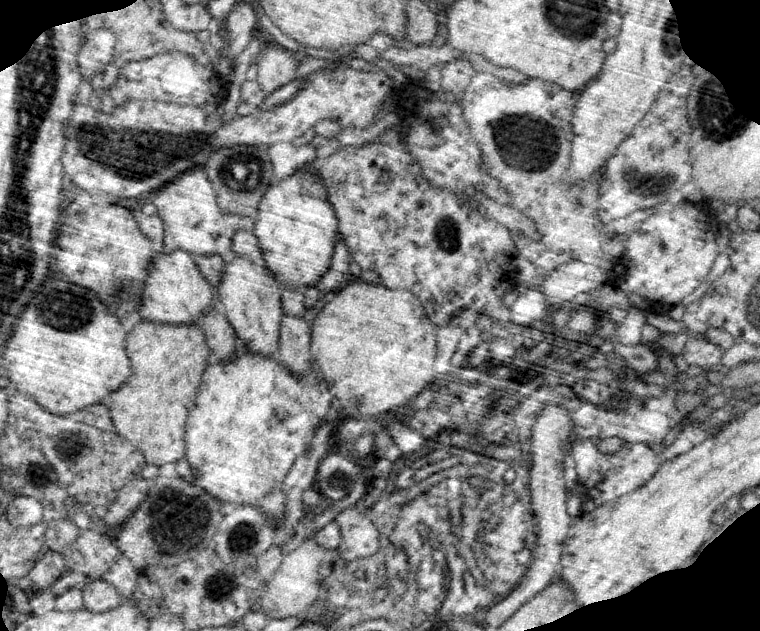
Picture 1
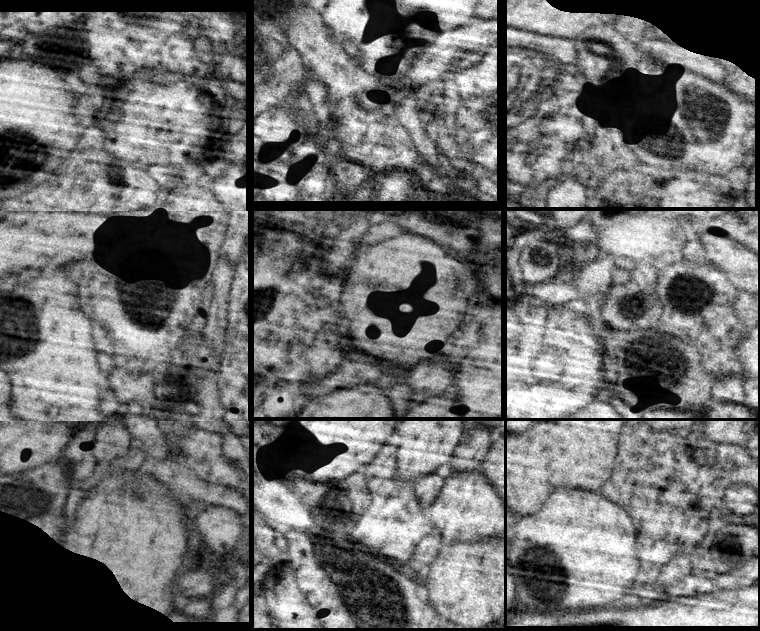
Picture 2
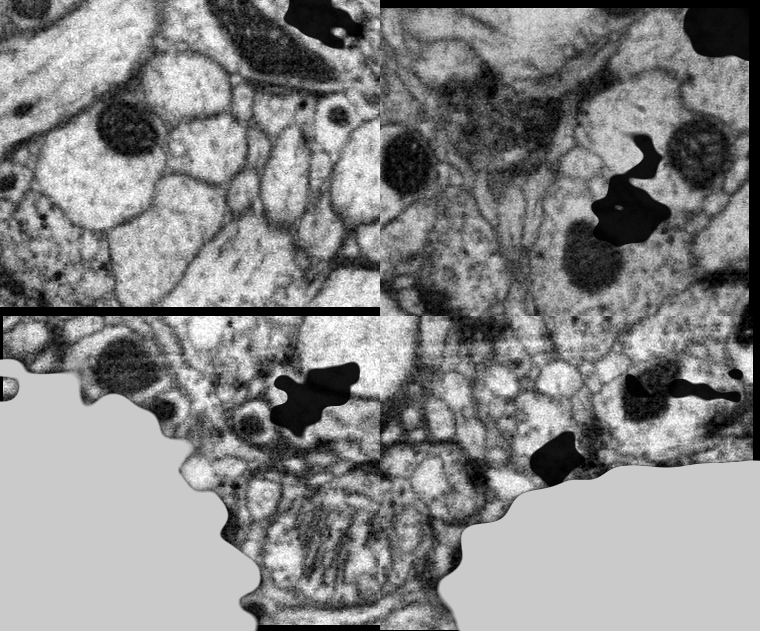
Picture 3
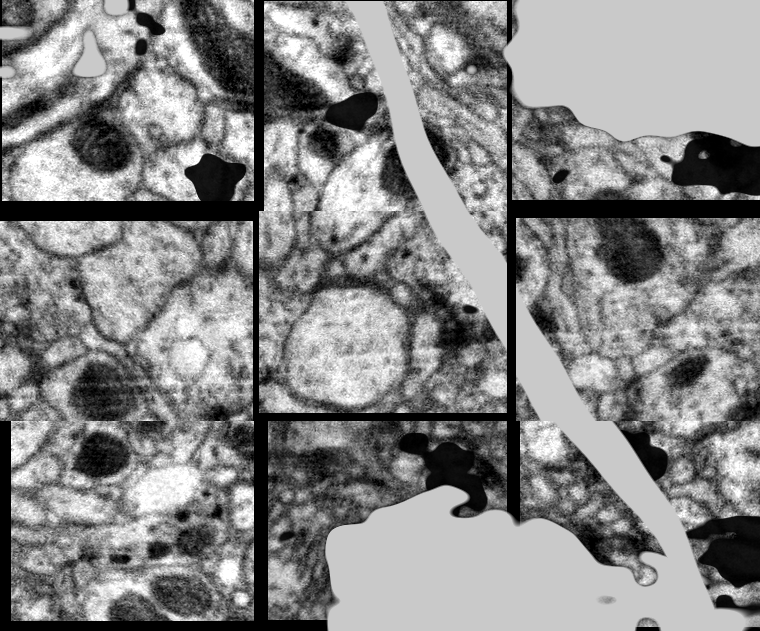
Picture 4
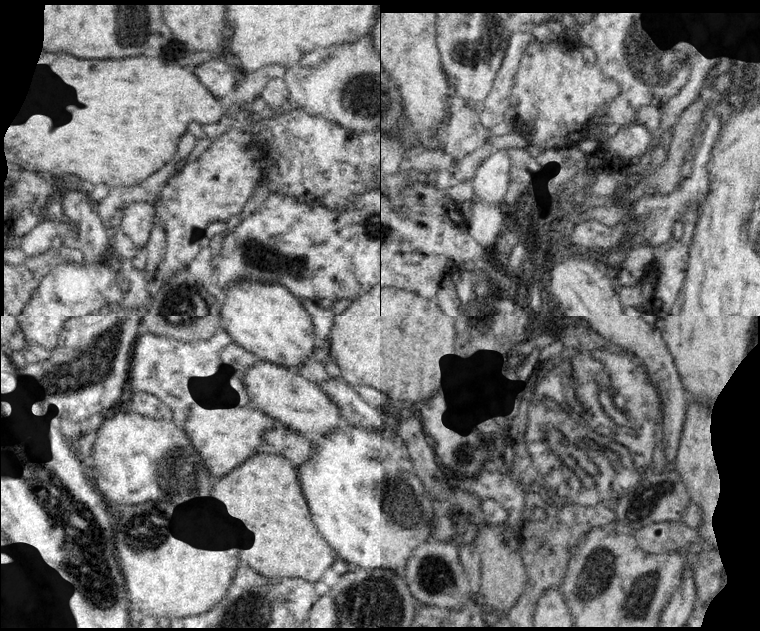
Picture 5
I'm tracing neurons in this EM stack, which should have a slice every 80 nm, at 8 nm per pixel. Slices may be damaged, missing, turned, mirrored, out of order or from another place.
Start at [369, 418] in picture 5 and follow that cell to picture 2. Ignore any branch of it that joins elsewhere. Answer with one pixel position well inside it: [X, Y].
[427, 379]

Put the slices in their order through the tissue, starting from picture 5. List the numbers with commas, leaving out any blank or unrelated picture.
5, 1, 2, 4, 3

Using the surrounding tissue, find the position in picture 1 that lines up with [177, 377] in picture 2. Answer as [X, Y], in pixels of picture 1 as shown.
[437, 117]

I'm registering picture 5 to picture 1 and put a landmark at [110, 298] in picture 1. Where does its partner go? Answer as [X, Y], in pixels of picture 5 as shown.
[172, 484]

